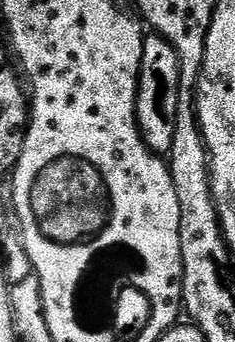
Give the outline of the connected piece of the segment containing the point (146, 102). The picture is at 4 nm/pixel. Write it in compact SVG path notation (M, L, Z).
M150 33L142 41L142 64L138 74L136 117L142 140L150 151L166 157L172 149L172 136L176 134L176 109L180 105L180 63L176 49L164 36Z

